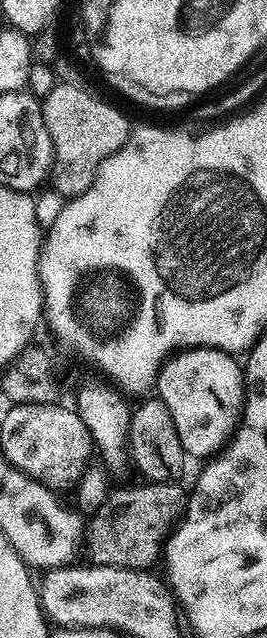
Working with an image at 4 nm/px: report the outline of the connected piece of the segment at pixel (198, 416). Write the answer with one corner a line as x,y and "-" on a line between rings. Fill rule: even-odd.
188,347
179,349
174,352
163,363
159,369
159,377
157,380
157,398
163,402
165,409
169,409
169,417
173,417
173,425
177,425
177,437
181,437
181,445
186,449
188,456
203,455
202,457
211,457
216,454
230,440
235,432
235,428
239,426
239,420
243,414
243,397
245,394
245,371
234,354
229,351
222,351
216,347

